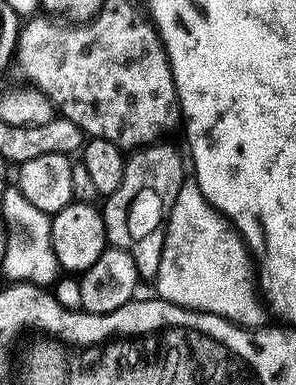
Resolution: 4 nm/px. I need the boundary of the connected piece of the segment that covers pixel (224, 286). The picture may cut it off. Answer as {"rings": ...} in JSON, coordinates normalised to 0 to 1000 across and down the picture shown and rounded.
{"rings":[[[618,473],[598,494],[561,566],[554,649],[527,719],[530,766],[564,790],[598,790],[645,810],[699,810],[807,852],[868,857],[889,849],[905,810],[858,764],[865,727],[851,696],[845,706],[845,665],[814,618],[791,605],[801,600],[696,522],[666,475]]]}

